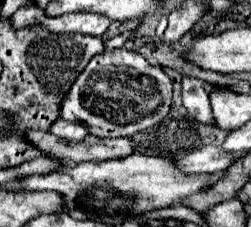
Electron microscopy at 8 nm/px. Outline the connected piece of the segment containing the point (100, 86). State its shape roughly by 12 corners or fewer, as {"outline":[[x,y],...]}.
{"outline":[[117,48],[93,56],[61,116],[97,138],[165,120],[173,82]]}

